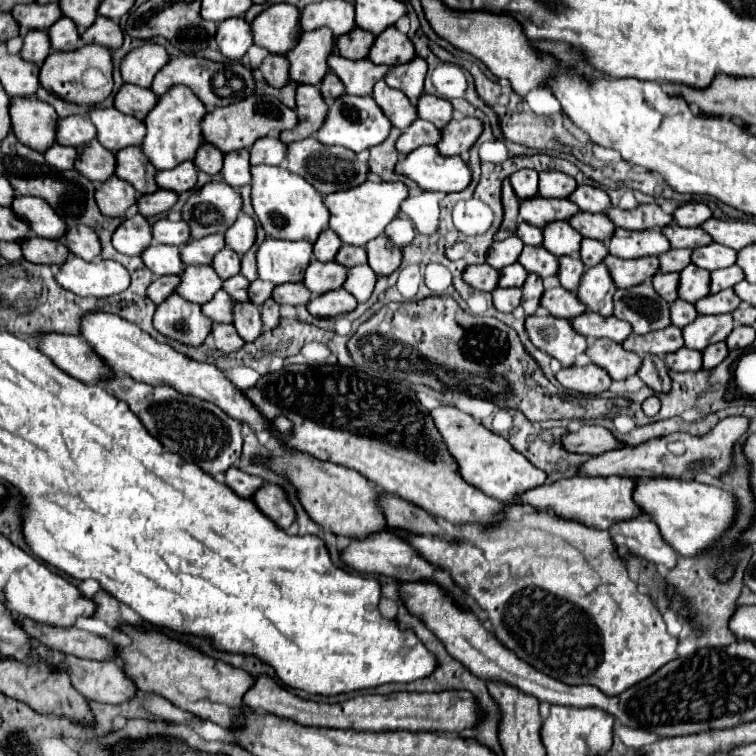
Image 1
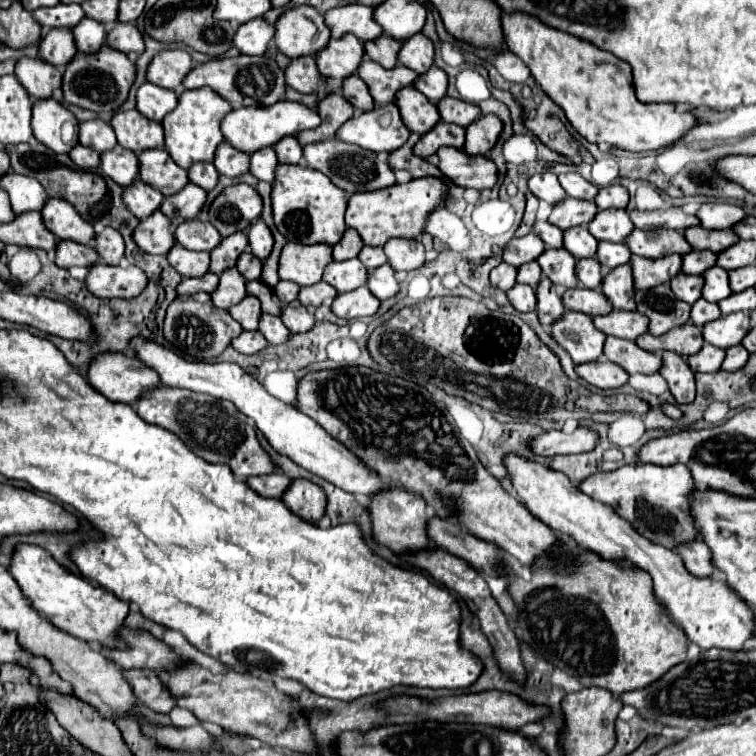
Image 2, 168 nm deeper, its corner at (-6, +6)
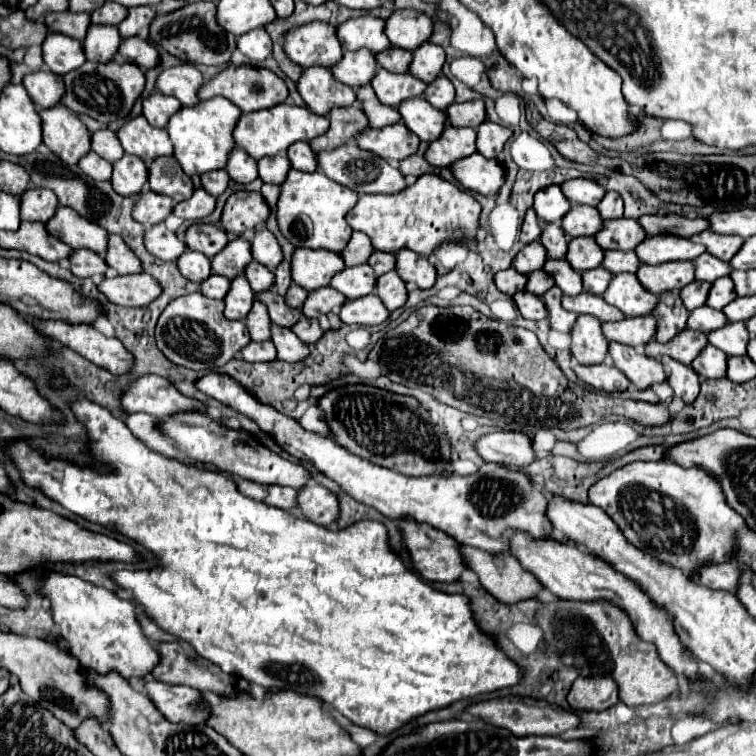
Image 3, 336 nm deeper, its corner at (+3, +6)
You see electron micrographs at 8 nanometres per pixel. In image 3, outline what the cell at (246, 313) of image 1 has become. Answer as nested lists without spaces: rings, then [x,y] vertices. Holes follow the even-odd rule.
[[[271,324],[271,342],[277,348],[277,358],[285,362],[299,362],[309,354],[309,346],[301,342],[291,330]]]

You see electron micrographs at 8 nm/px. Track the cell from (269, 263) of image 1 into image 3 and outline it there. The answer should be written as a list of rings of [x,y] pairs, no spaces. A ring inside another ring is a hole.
[[[301,250],[293,252],[293,282],[305,290],[317,290],[317,286],[327,286],[331,276],[343,270],[345,264],[339,254],[329,250]]]

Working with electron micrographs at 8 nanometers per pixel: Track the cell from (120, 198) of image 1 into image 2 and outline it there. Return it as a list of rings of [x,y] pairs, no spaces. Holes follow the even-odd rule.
[[[134,182],[134,186],[124,190],[124,202],[126,206],[130,206],[130,212],[134,212],[140,220],[148,218],[152,212],[156,212],[162,204],[164,196],[160,194],[160,190],[152,188],[146,182]]]

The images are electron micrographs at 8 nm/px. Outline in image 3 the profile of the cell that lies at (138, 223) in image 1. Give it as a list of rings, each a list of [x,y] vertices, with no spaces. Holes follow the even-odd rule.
[[[163,222],[147,228],[145,236],[143,236],[143,242],[145,242],[145,248],[153,256],[157,256],[161,260],[167,260],[167,262],[175,262],[185,252],[185,242],[181,242],[175,236],[175,232],[167,230],[167,226]]]

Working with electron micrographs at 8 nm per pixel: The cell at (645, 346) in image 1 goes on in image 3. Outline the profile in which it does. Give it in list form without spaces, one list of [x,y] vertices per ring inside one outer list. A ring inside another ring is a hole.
[[[685,328],[685,330],[681,330],[681,334],[677,334],[677,338],[673,338],[673,342],[665,342],[665,344],[659,344],[657,340],[647,342],[645,354],[651,358],[671,356],[671,358],[679,360],[681,364],[691,364],[705,346],[707,346],[705,334]]]

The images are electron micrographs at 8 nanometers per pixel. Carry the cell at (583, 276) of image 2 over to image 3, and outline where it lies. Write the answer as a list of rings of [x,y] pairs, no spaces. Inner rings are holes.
[[[599,266],[597,270],[581,272],[581,278],[583,278],[583,290],[585,290],[585,292],[591,292],[591,294],[603,294],[605,288],[609,286],[611,272],[607,272],[605,268]]]

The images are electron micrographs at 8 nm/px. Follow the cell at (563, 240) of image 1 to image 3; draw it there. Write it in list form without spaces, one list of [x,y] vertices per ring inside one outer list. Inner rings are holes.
[[[573,238],[569,242],[569,250],[565,258],[575,270],[589,270],[601,264],[603,250],[597,246],[593,238]]]

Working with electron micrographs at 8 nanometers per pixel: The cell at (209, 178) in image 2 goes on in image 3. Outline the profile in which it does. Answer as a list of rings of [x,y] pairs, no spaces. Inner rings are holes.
[[[211,170],[209,174],[201,174],[201,184],[209,194],[219,196],[227,188],[229,176],[225,170]]]

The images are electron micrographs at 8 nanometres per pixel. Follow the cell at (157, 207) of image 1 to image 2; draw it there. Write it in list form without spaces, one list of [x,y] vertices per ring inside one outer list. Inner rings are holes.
[[[190,184],[190,186],[186,186],[186,190],[180,190],[178,194],[164,198],[162,212],[168,218],[192,220],[200,214],[204,204],[206,204],[206,190],[202,190],[196,184]]]

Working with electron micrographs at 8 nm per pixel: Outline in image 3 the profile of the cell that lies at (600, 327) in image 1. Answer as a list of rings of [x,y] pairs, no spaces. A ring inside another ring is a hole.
[[[633,316],[623,318],[619,322],[603,322],[601,330],[607,340],[615,340],[619,344],[627,344],[633,348],[645,346],[655,336],[657,322],[653,316]]]

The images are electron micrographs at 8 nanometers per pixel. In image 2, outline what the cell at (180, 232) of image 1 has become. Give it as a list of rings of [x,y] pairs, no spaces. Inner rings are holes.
[[[190,220],[190,222],[180,224],[174,236],[176,236],[176,242],[188,250],[208,250],[210,252],[222,242],[222,236],[218,234],[218,230],[210,222],[206,224],[202,220]]]

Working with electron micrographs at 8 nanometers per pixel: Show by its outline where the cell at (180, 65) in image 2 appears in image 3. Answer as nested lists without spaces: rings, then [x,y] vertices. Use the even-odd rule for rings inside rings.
[[[181,62],[177,66],[165,68],[157,76],[157,90],[161,94],[175,96],[183,106],[197,104],[197,88],[203,84],[201,72],[191,62]]]

